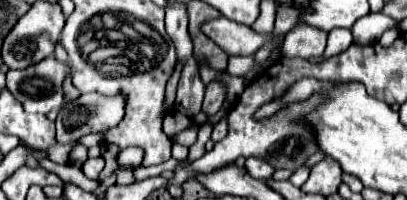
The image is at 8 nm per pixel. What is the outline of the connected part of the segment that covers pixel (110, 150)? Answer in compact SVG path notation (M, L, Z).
M105 143L105 145L101 145L101 155L103 155L103 159L105 159L105 169L103 169L99 181L103 181L105 177L109 177L109 175L119 167L119 163L117 163L117 155L119 155L119 151L121 151L121 149L119 149L117 145L113 145L113 143Z

